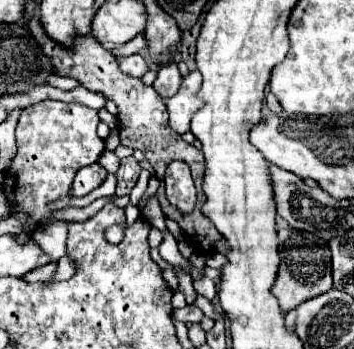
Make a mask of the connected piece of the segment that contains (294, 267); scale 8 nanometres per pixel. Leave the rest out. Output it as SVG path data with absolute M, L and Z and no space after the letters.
M285 227L279 231L279 251L281 251L281 271L277 283L273 285L273 295L279 299L283 313L289 313L299 303L317 297L333 287L331 283L331 251L329 243L309 231L299 231Z

